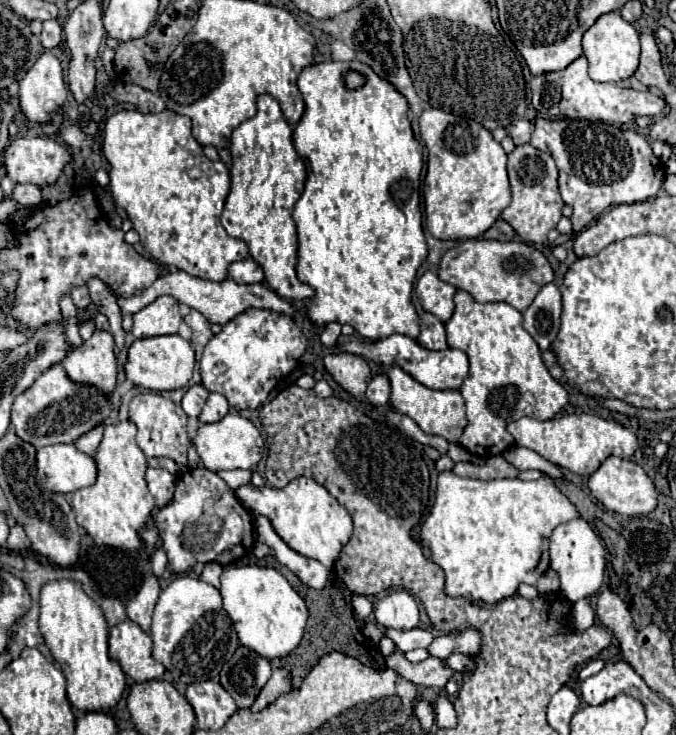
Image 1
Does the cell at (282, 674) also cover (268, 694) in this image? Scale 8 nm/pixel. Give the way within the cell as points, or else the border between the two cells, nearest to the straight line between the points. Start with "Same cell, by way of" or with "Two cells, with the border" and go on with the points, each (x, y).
Same cell, by way of (275, 684)

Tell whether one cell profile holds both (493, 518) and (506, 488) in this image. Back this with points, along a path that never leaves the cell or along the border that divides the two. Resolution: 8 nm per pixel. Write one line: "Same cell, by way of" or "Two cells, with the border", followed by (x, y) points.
Same cell, by way of (497, 509)

